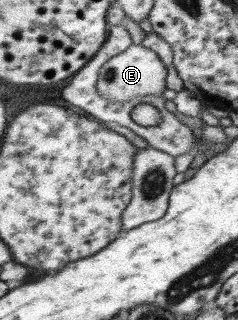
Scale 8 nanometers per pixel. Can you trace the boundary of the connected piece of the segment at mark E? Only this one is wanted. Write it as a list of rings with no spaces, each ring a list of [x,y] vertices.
[[[132,44],[123,49],[118,55],[110,57],[97,72],[94,84],[95,90],[108,101],[129,101],[144,99],[148,95],[160,97],[169,95],[165,89],[167,69],[160,63],[153,51],[142,47],[141,44]]]

